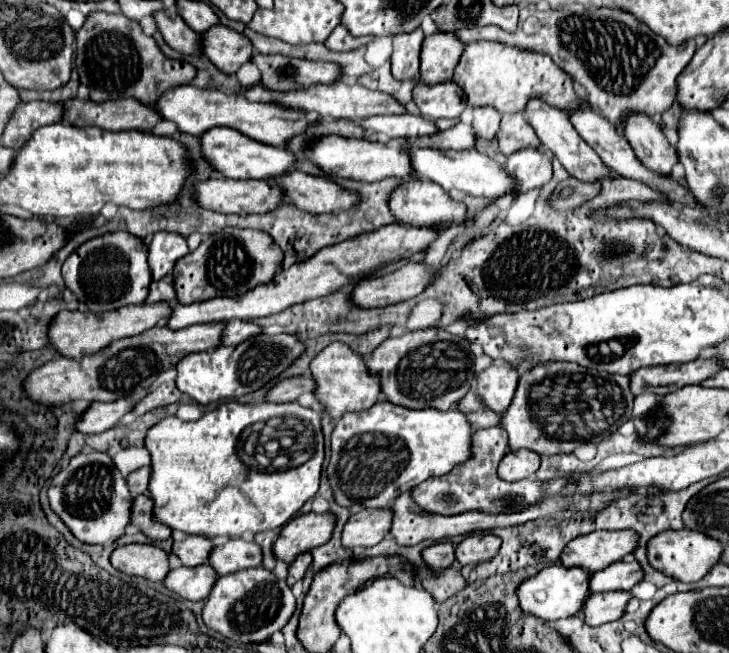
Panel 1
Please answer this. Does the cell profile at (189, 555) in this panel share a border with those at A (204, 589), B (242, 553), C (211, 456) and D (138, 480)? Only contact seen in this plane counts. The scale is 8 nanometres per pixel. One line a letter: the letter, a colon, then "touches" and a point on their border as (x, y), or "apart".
A: touches (195, 565)
B: touches (210, 554)
C: touches (199, 535)
D: apart

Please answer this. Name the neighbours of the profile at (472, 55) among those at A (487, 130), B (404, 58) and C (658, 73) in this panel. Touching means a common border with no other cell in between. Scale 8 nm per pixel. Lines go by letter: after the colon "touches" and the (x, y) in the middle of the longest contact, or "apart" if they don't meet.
A: touches (489, 106)
B: apart
C: touches (543, 53)

